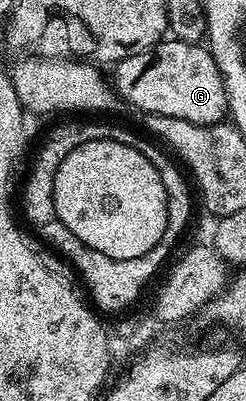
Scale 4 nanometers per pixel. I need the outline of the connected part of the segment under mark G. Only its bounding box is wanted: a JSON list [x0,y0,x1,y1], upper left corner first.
[113,37,228,123]

